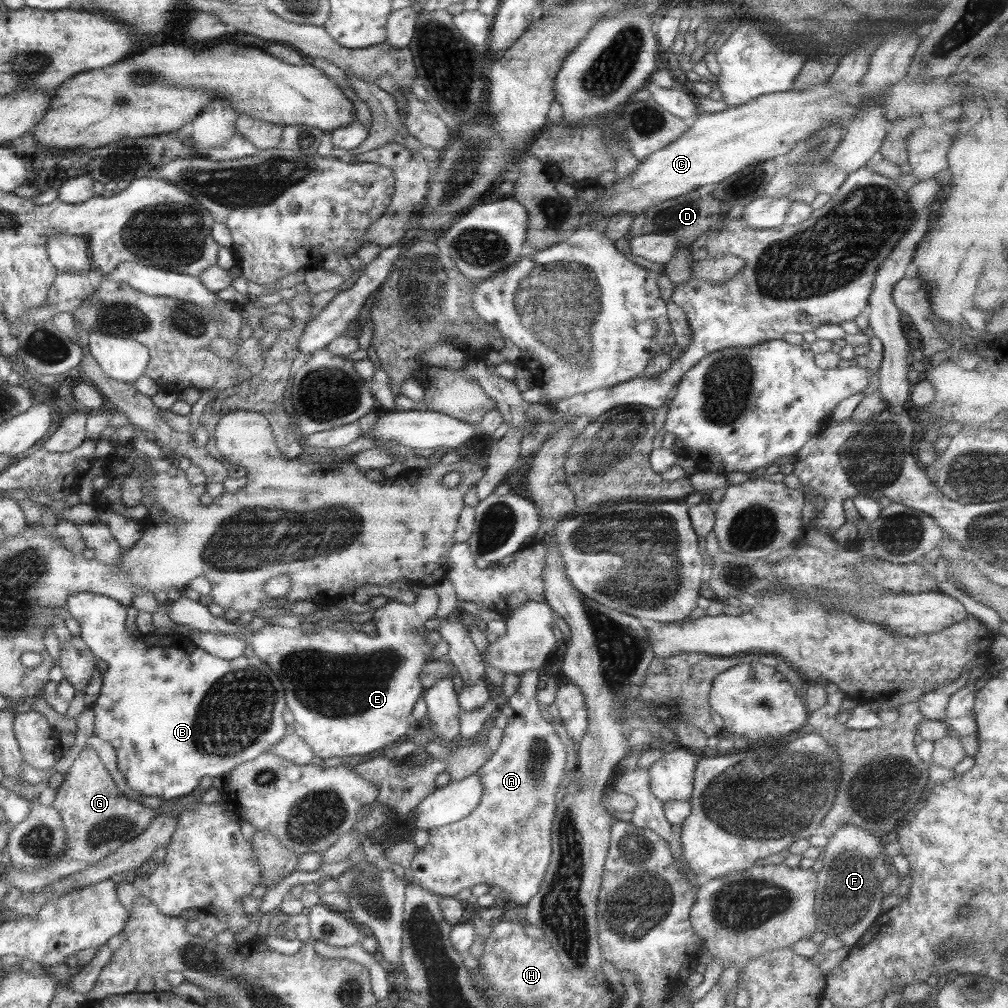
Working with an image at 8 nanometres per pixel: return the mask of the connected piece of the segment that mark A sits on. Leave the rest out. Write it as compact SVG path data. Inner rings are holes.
M539 670L536 671L535 673L524 673L522 675L520 675L520 677L522 679L519 684L519 688L515 692L515 694L513 694L513 696L509 696L509 698L502 698L502 702L505 704L505 706L509 706L509 708L511 708L511 710L513 711L513 714L511 714L511 716L509 716L509 718L507 718L507 726L505 726L505 728L503 728L503 736L501 738L501 743L499 744L499 747L497 748L497 750L495 750L495 752L493 752L491 754L491 757L487 760L487 762L483 763L483 765L481 765L481 767L479 767L479 769L477 769L476 774L477 774L477 776L479 776L479 782L481 782L481 798L479 799L479 803L477 803L475 808L473 808L473 810L471 810L470 814L467 814L467 817L461 818L461 820L453 822L452 824L449 824L449 825L439 826L438 828L433 828L431 831L428 832L429 837L428 837L427 843L423 847L419 847L418 849L416 849L415 854L413 855L413 858L411 859L411 862L410 862L409 870L411 870L411 876L413 876L413 885L419 885L421 888L427 889L427 892L435 893L436 895L439 895L440 897L453 897L457 892L459 892L459 890L463 890L463 888L470 888L472 886L475 886L475 884L485 884L488 887L498 886L501 890L503 890L503 892L507 893L507 896L509 896L509 900L512 905L519 905L519 906L524 906L524 904L527 904L527 901L529 901L529 899L531 899L531 896L533 896L535 894L535 892L537 892L537 889L539 888L539 885L541 884L543 874L546 871L547 864L550 860L550 833L549 832L550 832L551 822L553 821L553 818L554 818L554 811L556 810L555 793L556 793L559 782L565 776L564 746L563 746L562 742L558 739L558 737L555 735L552 724L550 722L545 722L545 720L543 720L543 718L540 716L539 710L541 709L541 706L539 706L538 703L534 700L535 694L538 691L538 689L536 688L536 680L535 680L535 678L537 676L537 672L539 672Z

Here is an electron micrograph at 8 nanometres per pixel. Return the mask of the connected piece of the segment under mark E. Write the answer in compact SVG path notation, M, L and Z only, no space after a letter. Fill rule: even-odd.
M421 586L413 604L406 605L389 600L379 609L372 611L374 636L361 631L335 629L332 623L324 622L300 624L292 628L265 624L261 629L251 631L248 625L237 625L211 615L207 607L197 601L181 596L174 602L169 602L162 596L147 591L135 593L130 606L139 612L165 614L173 624L188 626L189 629L199 632L235 636L237 640L253 648L252 656L257 656L261 662L265 662L266 668L273 671L280 680L286 708L293 717L290 726L295 730L296 736L309 746L315 757L329 759L337 756L363 756L375 751L380 753L408 738L413 705L422 698L424 692L419 683L419 673L423 664L430 661L429 653L434 647L427 641L428 631L423 629L423 623L435 614L438 602L439 598L430 586Z

